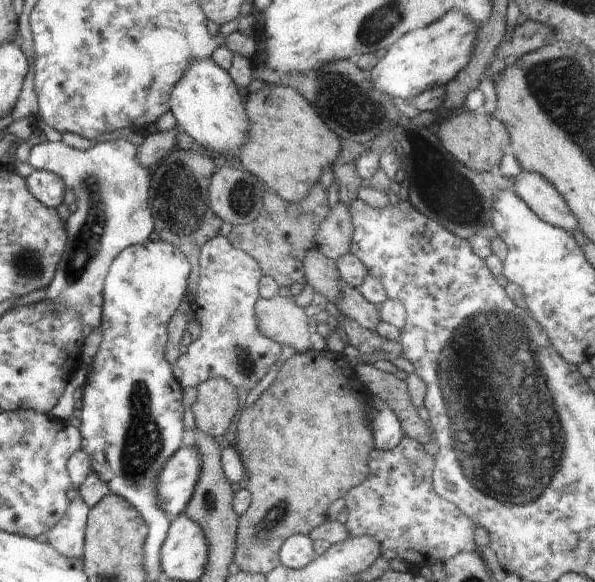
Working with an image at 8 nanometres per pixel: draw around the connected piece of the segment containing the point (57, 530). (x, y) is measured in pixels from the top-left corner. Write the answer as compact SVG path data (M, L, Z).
M82 498L70 500L66 515L48 531L47 542L58 555L64 555L66 559L82 559L89 511Z

